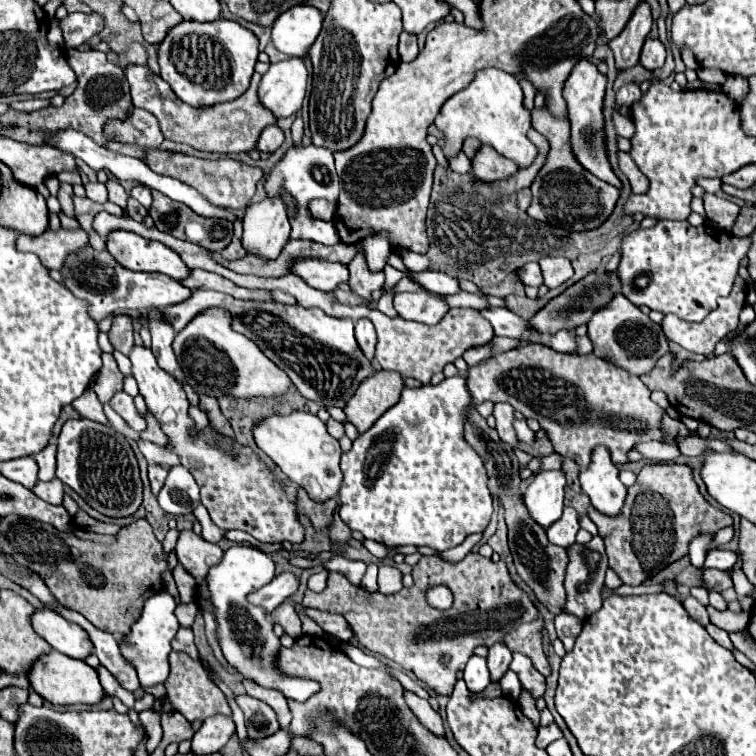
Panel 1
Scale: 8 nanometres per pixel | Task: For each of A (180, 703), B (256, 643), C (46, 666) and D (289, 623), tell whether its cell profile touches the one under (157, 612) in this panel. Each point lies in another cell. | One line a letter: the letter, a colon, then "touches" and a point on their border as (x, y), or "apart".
A: touches (169, 668)
B: apart
C: apart
D: apart

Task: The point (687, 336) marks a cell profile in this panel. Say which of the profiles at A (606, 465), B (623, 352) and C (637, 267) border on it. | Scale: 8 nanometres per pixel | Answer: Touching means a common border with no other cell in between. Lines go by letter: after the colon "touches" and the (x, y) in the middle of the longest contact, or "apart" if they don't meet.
A: apart
B: touches (663, 332)
C: touches (710, 312)

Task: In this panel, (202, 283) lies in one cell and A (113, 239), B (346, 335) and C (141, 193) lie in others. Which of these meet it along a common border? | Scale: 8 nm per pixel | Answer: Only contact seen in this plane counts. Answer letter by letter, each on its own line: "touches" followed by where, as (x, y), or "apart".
A: touches (187, 276)
B: touches (232, 295)
C: apart

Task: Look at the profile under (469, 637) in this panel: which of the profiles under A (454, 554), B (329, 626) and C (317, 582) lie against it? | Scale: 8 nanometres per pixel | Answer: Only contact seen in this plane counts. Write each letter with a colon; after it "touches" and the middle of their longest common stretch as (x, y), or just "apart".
A: touches (452, 562)
B: touches (339, 614)
C: touches (325, 585)

